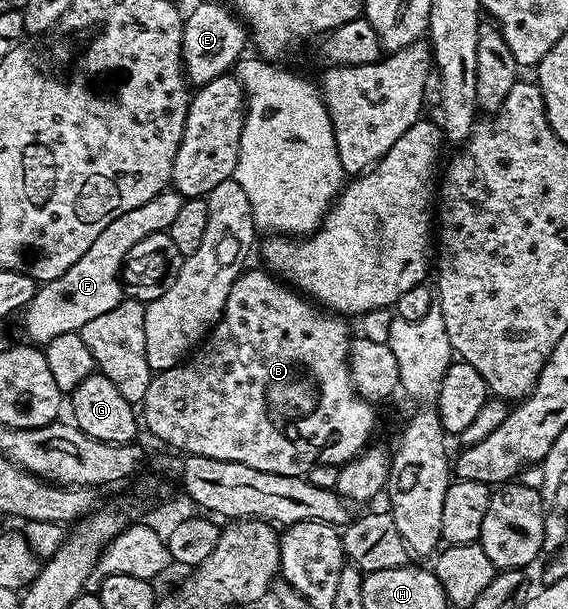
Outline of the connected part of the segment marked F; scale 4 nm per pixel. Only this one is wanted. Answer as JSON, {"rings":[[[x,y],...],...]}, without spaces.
{"rings":[[[164,191],[149,199],[149,203],[141,203],[141,207],[133,207],[133,211],[125,211],[93,239],[93,247],[65,271],[52,281],[44,281],[35,290],[35,297],[22,310],[23,333],[28,342],[36,347],[47,346],[57,335],[78,333],[89,319],[97,319],[97,315],[105,315],[105,311],[113,311],[117,303],[124,300],[125,289],[121,284],[121,270],[127,253],[136,245],[154,233],[165,231],[173,223],[177,211],[181,211],[184,198],[180,193]]]}

